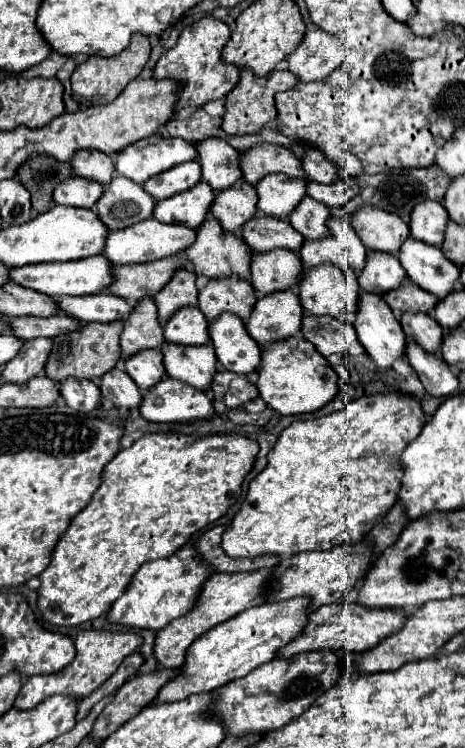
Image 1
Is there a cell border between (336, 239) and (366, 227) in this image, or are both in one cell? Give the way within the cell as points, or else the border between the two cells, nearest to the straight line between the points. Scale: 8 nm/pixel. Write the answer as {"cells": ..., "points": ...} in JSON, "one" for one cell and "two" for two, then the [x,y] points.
{"cells":"two","points":[[349,218],[356,230],[357,236],[363,241],[368,251]]}

